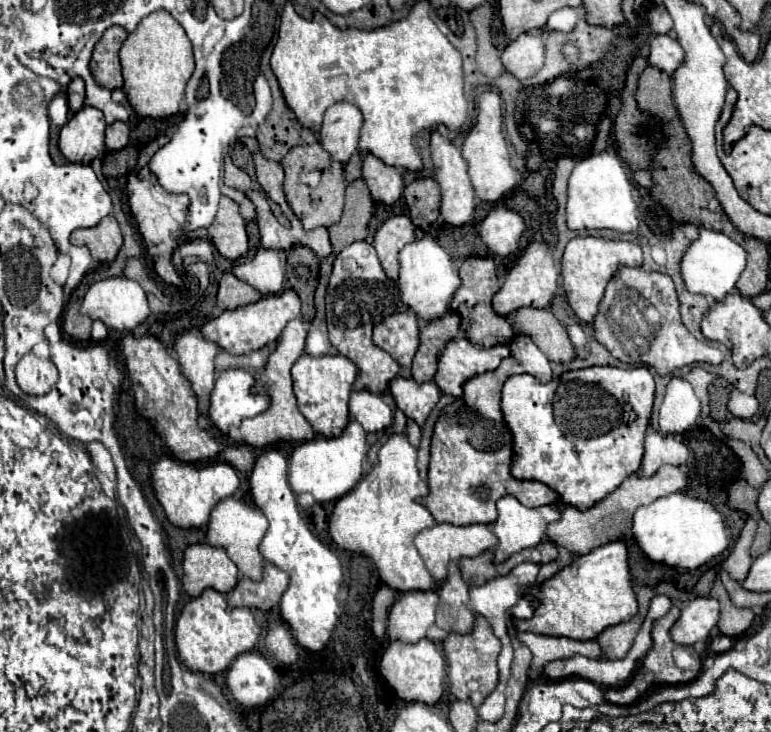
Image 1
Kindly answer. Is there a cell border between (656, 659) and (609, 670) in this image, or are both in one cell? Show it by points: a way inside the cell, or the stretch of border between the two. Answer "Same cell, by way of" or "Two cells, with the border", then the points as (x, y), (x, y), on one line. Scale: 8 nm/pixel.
Two cells, with the border (603, 689), (620, 688), (632, 678), (635, 670), (640, 665), (640, 661), (652, 649), (652, 629), (654, 623), (664, 617), (673, 606)

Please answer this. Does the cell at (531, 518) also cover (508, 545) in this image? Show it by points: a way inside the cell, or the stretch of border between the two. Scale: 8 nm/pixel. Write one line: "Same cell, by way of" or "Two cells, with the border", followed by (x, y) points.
Same cell, by way of (522, 533)

